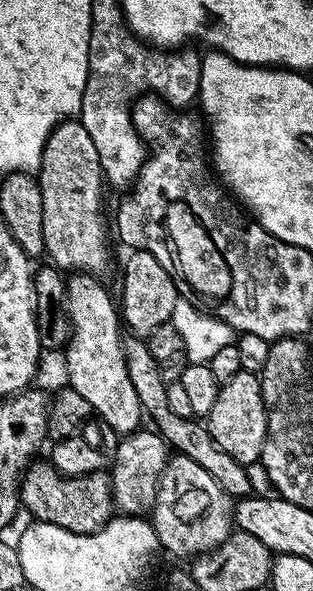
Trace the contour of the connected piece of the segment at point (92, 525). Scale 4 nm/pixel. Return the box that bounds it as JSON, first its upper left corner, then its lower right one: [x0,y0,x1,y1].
[20,460,114,533]

